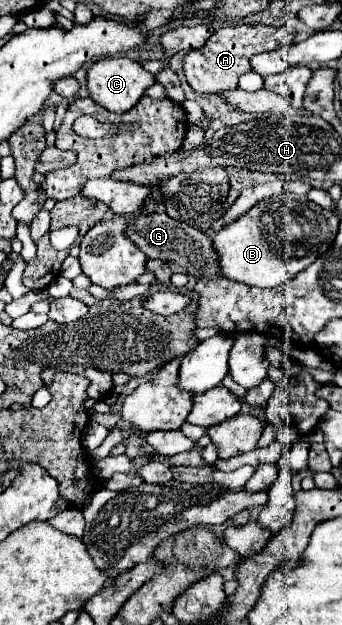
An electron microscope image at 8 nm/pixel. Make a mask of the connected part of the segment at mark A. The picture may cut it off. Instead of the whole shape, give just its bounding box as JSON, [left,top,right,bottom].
[183,25,295,94]

